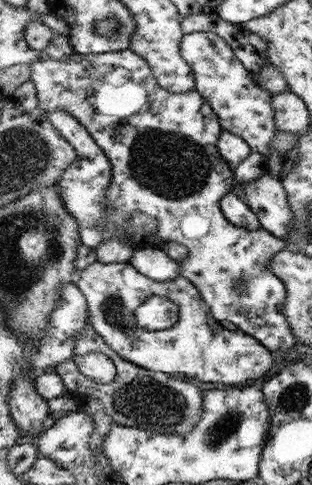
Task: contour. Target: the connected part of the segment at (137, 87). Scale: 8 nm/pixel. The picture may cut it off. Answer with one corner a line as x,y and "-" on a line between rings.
131,49
118,51
118,52
106,52
104,54
82,54
74,53
71,59
67,61
55,61
47,56
43,57
32,64
31,67
31,81
37,86
39,91
39,99
43,108
47,109
47,112
51,114
55,110
63,110
73,114
86,128
92,133
92,136
96,139
96,142
105,150
110,157
114,165
114,180
110,190
108,191
107,207
111,214
112,220
117,224
119,228
119,234
113,236
112,239
108,239
102,246
98,246
98,261
104,264
112,263
130,263
136,258
136,252
140,249
139,244
130,241
125,236
125,230
131,227
131,218
135,217
139,212
143,212
159,220
159,238
158,241
172,241
181,245
187,246
190,255
182,261
182,277
190,279
194,285
203,293
203,299
211,306
215,318
218,321
228,320
232,324
238,326
240,331
248,333
250,336
256,337
256,340
260,341
260,344
266,345
270,350
292,350
295,346
295,335
291,331
291,326
287,322
287,317
283,314
284,304
287,303
287,288
282,280
276,277
276,274
272,273
271,262
284,248
288,247
286,242
280,240
279,237
272,236
267,230
259,228
258,230
248,230
247,228
240,228
239,225
234,225
229,221
223,211
222,200
224,195
230,192
230,186
234,184
232,180
232,170
228,168
228,163
225,160
225,156
217,146
220,142
221,136
224,134
224,125
220,118
219,113
215,111
215,108
209,103
207,98
197,88
184,94
178,94
172,92
167,88
162,88
156,81
156,76
152,72
150,63
140,54

